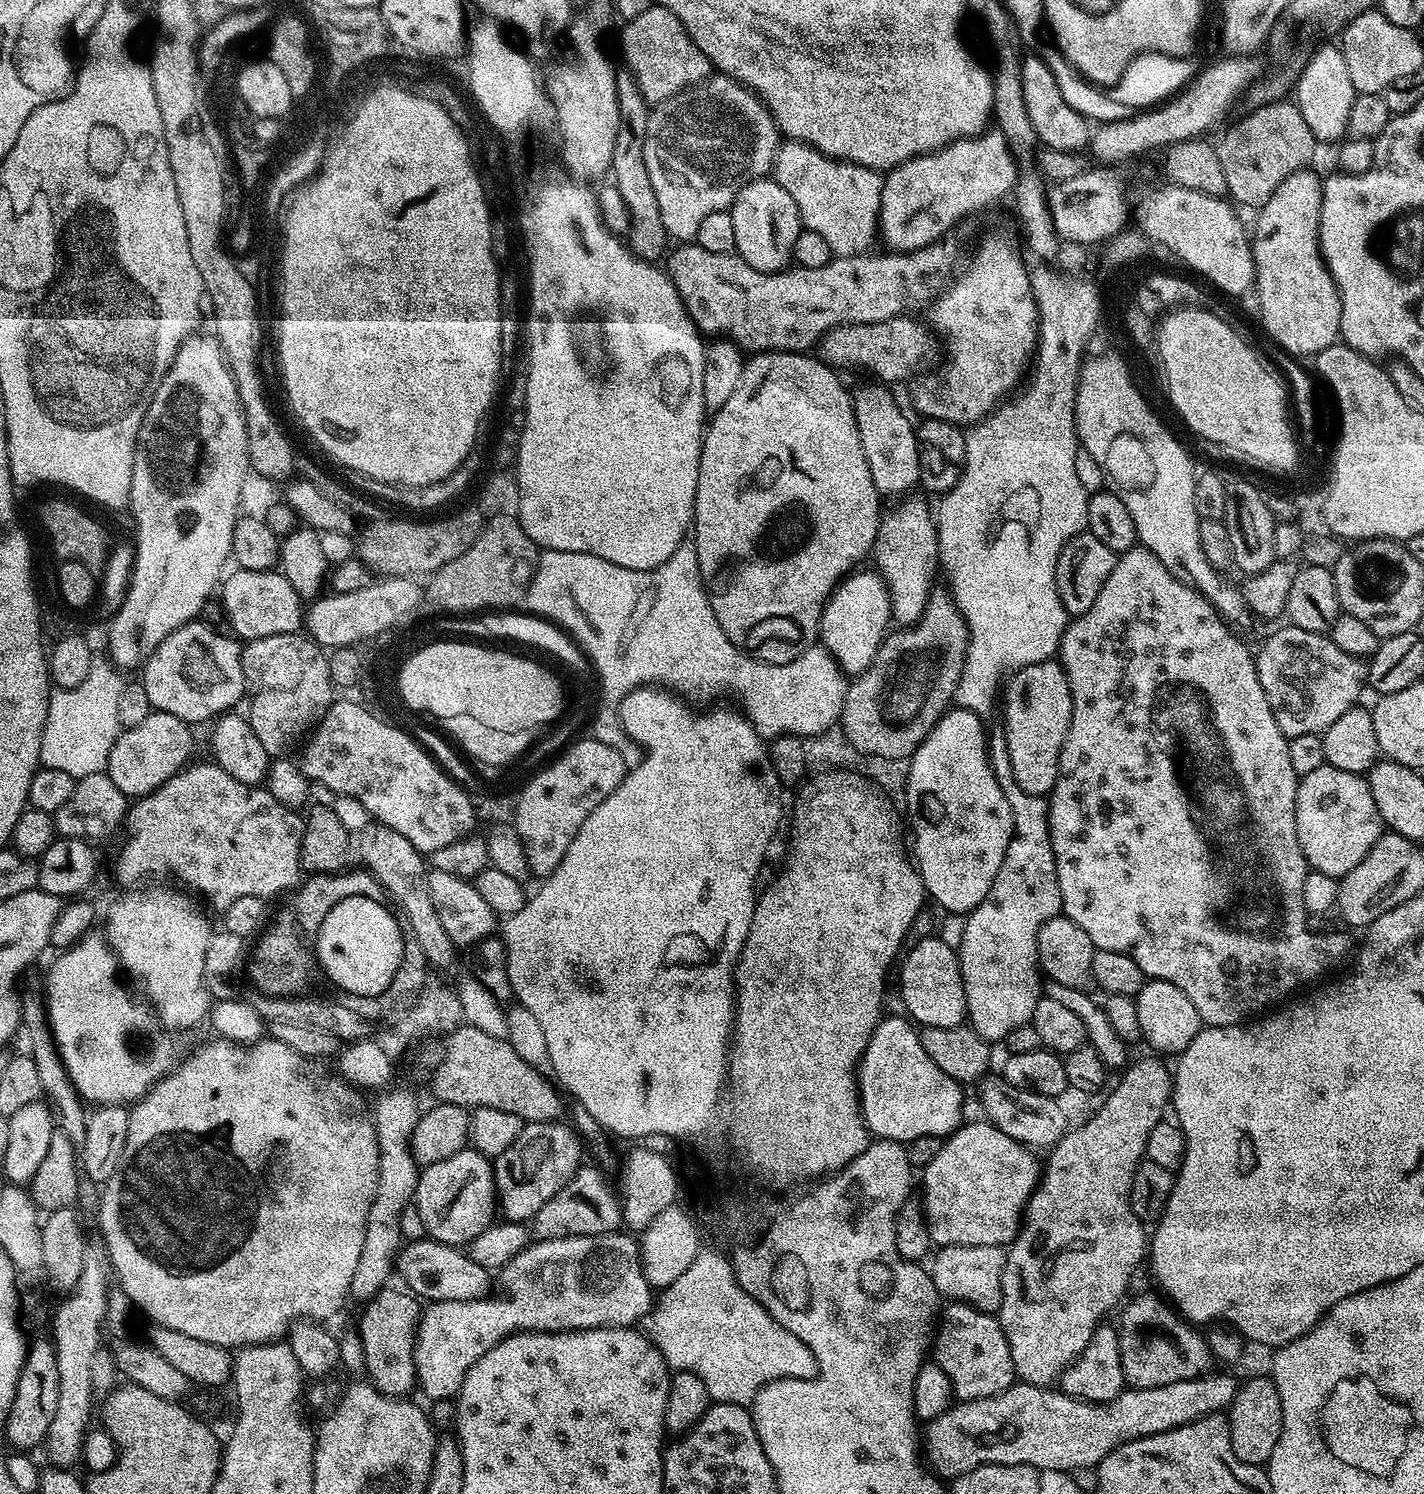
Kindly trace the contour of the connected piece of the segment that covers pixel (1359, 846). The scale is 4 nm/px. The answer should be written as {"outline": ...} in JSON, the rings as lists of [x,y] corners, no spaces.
{"outline":[[[1329,764],[1299,777],[1296,786],[1296,825],[1298,842],[1313,872],[1345,876],[1378,842],[1382,825],[1378,806],[1370,798],[1370,786],[1363,775],[1338,770]]]}

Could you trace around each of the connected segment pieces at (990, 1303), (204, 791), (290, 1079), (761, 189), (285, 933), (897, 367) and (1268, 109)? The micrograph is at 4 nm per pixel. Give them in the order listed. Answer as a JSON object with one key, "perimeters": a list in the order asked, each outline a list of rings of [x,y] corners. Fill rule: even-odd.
{"perimeters":[[[[1001,1246],[941,1247],[931,1257],[931,1260],[933,1259],[932,1264],[930,1263],[932,1281],[945,1301],[969,1304],[983,1312],[999,1313],[1005,1255],[1005,1249]]],[[[207,763],[181,768],[150,795],[139,797],[129,807],[122,825],[124,845],[116,856],[117,878],[128,884],[124,886],[136,886],[139,880],[151,876],[172,875],[180,883],[177,885],[195,894],[205,905],[217,908],[220,914],[237,898],[247,898],[250,894],[271,898],[279,892],[291,893],[302,880],[300,847],[304,841],[305,817],[295,808],[282,806],[267,788],[238,782],[238,778],[226,774],[216,763]]],[[[212,1038],[209,1044],[204,1044],[188,1061],[177,1063],[176,1067],[164,1076],[147,1092],[142,1099],[131,1105],[128,1117],[130,1130],[126,1134],[126,1146],[122,1150],[122,1158],[114,1170],[114,1174],[102,1185],[98,1196],[98,1209],[100,1208],[100,1232],[104,1235],[103,1247],[108,1250],[111,1271],[118,1279],[118,1287],[127,1294],[137,1309],[140,1308],[153,1321],[153,1325],[170,1330],[178,1330],[182,1334],[190,1334],[190,1338],[198,1338],[198,1342],[214,1342],[214,1346],[239,1350],[249,1344],[270,1344],[287,1337],[291,1327],[298,1320],[311,1318],[317,1322],[323,1321],[323,1316],[332,1316],[344,1300],[349,1299],[350,1282],[354,1282],[354,1270],[358,1266],[358,1257],[362,1255],[362,1238],[366,1238],[366,1218],[370,1214],[370,1206],[374,1202],[374,1194],[378,1190],[378,1138],[373,1113],[364,1105],[361,1089],[351,1085],[343,1076],[327,1068],[327,1063],[319,1059],[311,1059],[296,1052],[290,1045],[273,1038],[261,1038],[254,1044],[236,1044],[233,1040]]],[[[774,178],[749,180],[746,186],[742,186],[742,190],[738,190],[730,211],[734,218],[735,255],[742,257],[750,266],[754,266],[754,270],[785,271],[792,260],[794,242],[798,242],[802,231],[798,206],[794,206],[794,198],[790,198],[790,194],[786,194],[786,190],[782,190],[782,186]]],[[[291,911],[273,919],[259,936],[255,937],[250,955],[246,960],[246,976],[256,987],[255,991],[265,996],[297,996],[307,993],[312,984],[312,958],[310,948],[304,945],[297,919]]],[[[915,315],[895,316],[882,322],[869,324],[843,324],[830,329],[820,339],[819,359],[833,369],[865,368],[873,372],[877,381],[893,386],[899,380],[908,380],[919,368],[937,363],[936,355],[941,355],[942,348],[938,337],[923,319],[915,320]]],[[[1291,99],[1276,100],[1273,104],[1262,104],[1251,110],[1253,112],[1249,116],[1242,117],[1221,140],[1218,140],[1218,158],[1222,158],[1222,171],[1226,174],[1228,196],[1237,205],[1245,204],[1248,208],[1259,210],[1274,194],[1274,190],[1278,190],[1278,186],[1282,186],[1282,182],[1290,178],[1290,174],[1309,167],[1308,159],[1315,154],[1318,141],[1314,138],[1310,126],[1306,126],[1302,110]]]]}

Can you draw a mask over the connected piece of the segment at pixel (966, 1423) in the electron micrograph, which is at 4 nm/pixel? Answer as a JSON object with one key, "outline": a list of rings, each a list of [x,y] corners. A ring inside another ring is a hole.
{"outline":[[[1205,1374],[1193,1380],[1170,1382],[1170,1386],[1128,1386],[1106,1404],[1090,1404],[1087,1400],[1068,1396],[1062,1390],[1017,1382],[997,1396],[953,1403],[952,1407],[938,1414],[938,1418],[927,1421],[922,1432],[922,1456],[927,1467],[941,1478],[955,1478],[987,1464],[1029,1464],[1041,1470],[1062,1470],[1070,1473],[1075,1473],[1076,1468],[1092,1470],[1119,1444],[1162,1434],[1166,1430],[1174,1430],[1183,1424],[1200,1420],[1203,1416],[1223,1413],[1232,1405],[1232,1399],[1238,1391],[1238,1380],[1232,1376],[1212,1375]]]}

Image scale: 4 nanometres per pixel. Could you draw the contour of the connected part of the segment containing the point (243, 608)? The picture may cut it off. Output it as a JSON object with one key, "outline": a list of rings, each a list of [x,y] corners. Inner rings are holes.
{"outline":[[[237,567],[236,572],[229,571],[222,580],[222,592],[224,588],[224,612],[228,615],[228,624],[233,633],[241,641],[247,642],[258,638],[269,637],[274,634],[299,633],[305,623],[306,608],[302,599],[295,592],[294,587],[287,581],[280,570],[246,570]]]}

